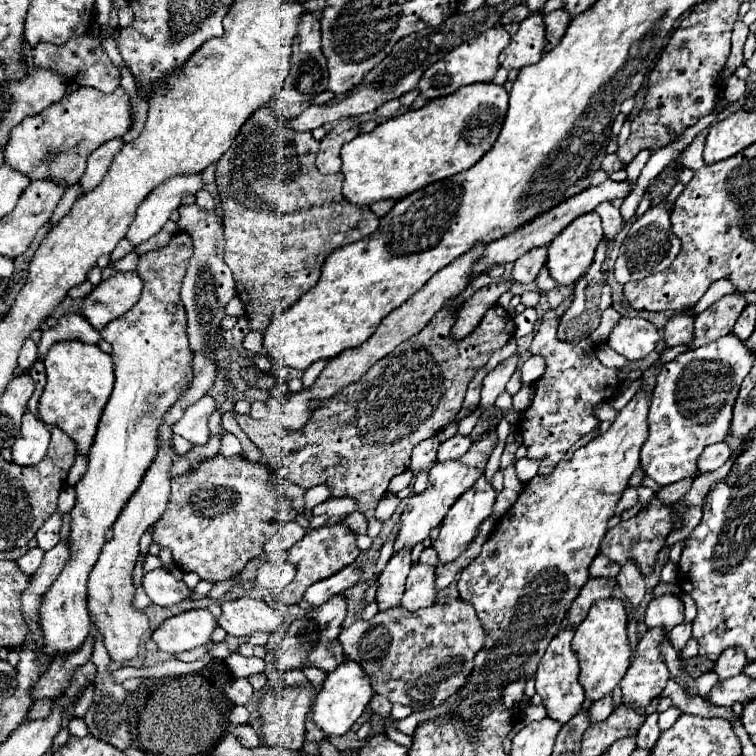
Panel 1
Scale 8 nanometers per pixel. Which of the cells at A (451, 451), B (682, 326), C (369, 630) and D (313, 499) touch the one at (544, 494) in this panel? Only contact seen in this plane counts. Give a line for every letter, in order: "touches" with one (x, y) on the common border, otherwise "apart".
A: apart
B: touches (688, 340)
C: touches (483, 645)
D: apart

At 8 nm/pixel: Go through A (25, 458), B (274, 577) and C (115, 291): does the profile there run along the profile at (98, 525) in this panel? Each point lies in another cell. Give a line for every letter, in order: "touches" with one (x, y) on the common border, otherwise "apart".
A: apart
B: apart
C: touches (132, 306)

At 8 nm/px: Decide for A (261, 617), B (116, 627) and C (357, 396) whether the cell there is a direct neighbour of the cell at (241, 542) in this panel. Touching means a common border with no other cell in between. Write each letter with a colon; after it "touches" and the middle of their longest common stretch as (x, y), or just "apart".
A: apart
B: touches (167, 501)
C: touches (276, 474)

